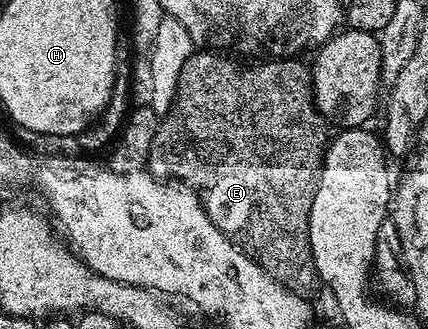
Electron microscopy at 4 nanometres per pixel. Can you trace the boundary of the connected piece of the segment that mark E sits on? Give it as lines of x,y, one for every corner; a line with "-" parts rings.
263,57
258,61
244,61
243,89
227,89
227,93
231,93
231,117
209,119
205,145
195,145
189,147
191,151
181,149
173,153
181,157
181,161
175,161
177,165
171,161
171,151
165,151
171,149
169,145
153,145
155,153
153,157
147,157
146,170
156,179
178,181
184,187
190,187
198,194
213,225
217,225
225,237
232,239
282,287
288,287
296,295
311,297
315,290
320,290
321,284
309,241
309,217
323,172
323,152
329,142
329,123
315,107
315,95
311,91
311,68
303,61
299,57

